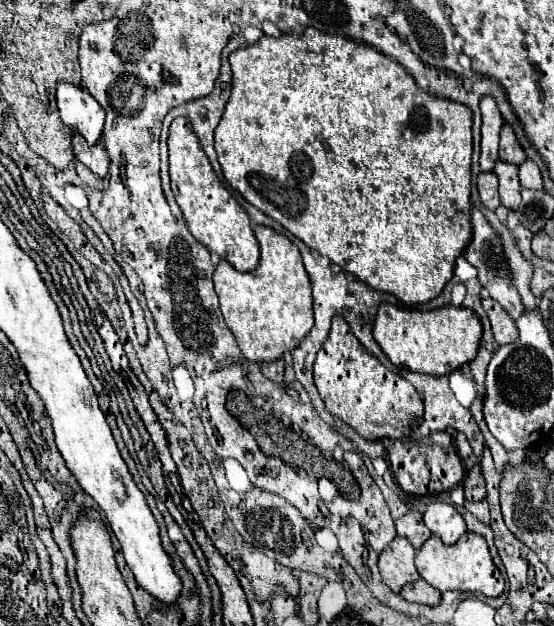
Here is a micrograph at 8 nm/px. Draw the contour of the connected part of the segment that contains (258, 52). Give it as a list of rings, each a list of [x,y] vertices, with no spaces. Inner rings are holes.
[[[304,28],[302,34],[282,34],[278,38],[270,38],[270,36],[262,36],[258,42],[250,44],[250,46],[244,46],[244,48],[238,48],[236,52],[230,54],[230,64],[232,64],[232,94],[230,94],[230,100],[226,104],[226,110],[224,110],[224,116],[220,120],[220,124],[216,126],[216,134],[214,134],[214,148],[218,152],[218,162],[222,166],[222,172],[228,180],[228,184],[232,188],[236,188],[252,206],[256,206],[258,210],[262,210],[264,214],[268,214],[270,218],[274,218],[276,222],[280,222],[286,230],[290,230],[296,238],[300,238],[308,248],[316,250],[320,256],[326,256],[330,258],[332,264],[340,266],[344,272],[348,274],[354,274],[360,282],[368,284],[370,288],[374,290],[380,290],[380,292],[388,292],[388,294],[394,294],[398,296],[402,302],[406,304],[422,304],[422,302],[428,302],[432,298],[436,298],[444,286],[452,280],[454,276],[454,264],[456,264],[456,258],[464,254],[464,248],[468,246],[468,240],[472,236],[472,224],[470,224],[470,182],[472,182],[472,172],[470,172],[470,152],[472,152],[472,110],[460,102],[452,102],[448,98],[440,98],[440,96],[434,96],[422,88],[416,86],[414,78],[404,72],[404,68],[390,60],[388,56],[384,56],[382,52],[378,52],[376,48],[368,46],[368,44],[356,44],[354,40],[346,38],[346,36],[330,36],[330,34],[324,34],[316,28]]]

